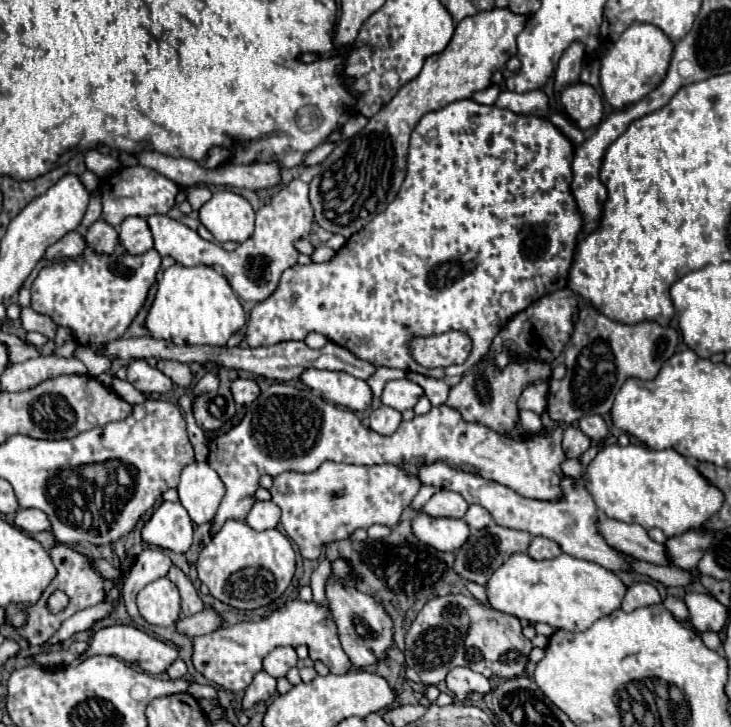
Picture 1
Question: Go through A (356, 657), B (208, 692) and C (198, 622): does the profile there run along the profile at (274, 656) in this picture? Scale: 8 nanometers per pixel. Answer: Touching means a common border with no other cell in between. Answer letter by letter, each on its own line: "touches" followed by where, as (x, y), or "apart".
A: apart
B: apart
C: apart

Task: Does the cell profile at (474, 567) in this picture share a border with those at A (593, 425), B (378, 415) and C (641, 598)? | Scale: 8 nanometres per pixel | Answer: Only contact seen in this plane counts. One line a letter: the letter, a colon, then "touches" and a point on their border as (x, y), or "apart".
A: apart
B: apart
C: apart

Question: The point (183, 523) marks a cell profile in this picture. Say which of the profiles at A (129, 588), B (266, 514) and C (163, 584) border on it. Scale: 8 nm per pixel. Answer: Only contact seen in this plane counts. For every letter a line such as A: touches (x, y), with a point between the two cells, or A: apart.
A: touches (158, 547)
B: apart
C: apart

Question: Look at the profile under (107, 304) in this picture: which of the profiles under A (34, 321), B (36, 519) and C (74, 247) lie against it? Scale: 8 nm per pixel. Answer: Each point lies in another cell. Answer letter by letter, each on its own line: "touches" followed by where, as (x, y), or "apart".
A: touches (44, 314)
B: apart
C: touches (66, 258)

